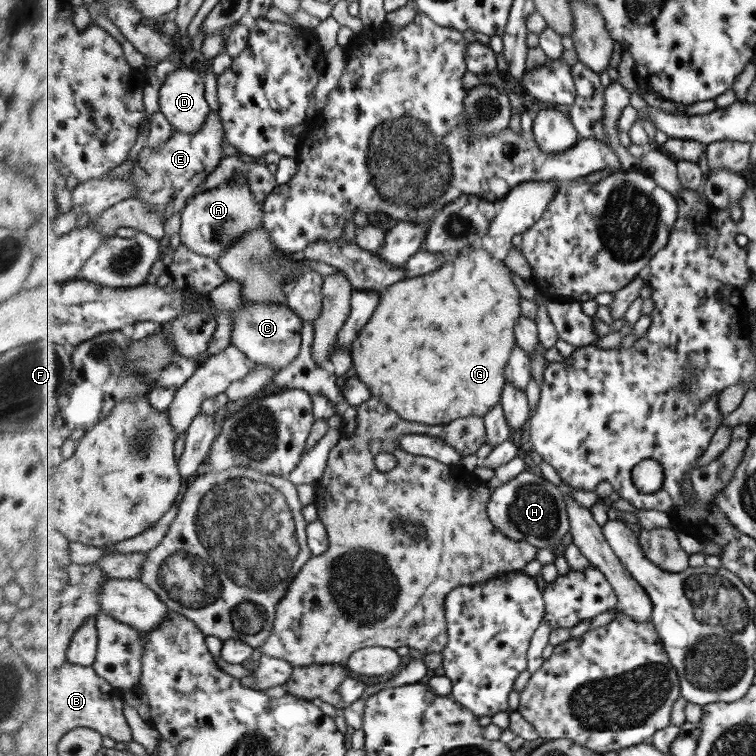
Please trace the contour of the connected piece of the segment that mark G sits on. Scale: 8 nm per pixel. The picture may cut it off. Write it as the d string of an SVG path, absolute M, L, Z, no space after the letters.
M480 244L473 246L468 254L460 254L446 262L442 268L433 272L415 277L407 278L387 287L382 291L379 306L374 310L371 320L361 329L357 340L352 344L352 362L354 372L371 390L373 397L385 401L403 420L413 423L429 425L445 425L453 423L455 419L464 419L468 416L484 417L501 402L503 389L507 384L506 368L509 364L510 356L515 350L516 344L516 324L519 323L521 315L520 289L513 282L513 272L492 253L487 252Z

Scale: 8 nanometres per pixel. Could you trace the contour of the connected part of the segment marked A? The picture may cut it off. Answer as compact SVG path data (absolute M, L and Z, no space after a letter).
M237 172L230 184L233 186L229 186L229 182L227 182L224 186L219 185L214 189L196 193L191 200L188 200L188 206L182 210L181 214L179 233L181 244L188 246L197 254L218 259L239 237L245 237L249 230L264 226L264 201L255 200L255 194L251 192L251 186L249 186L249 178L243 172Z

